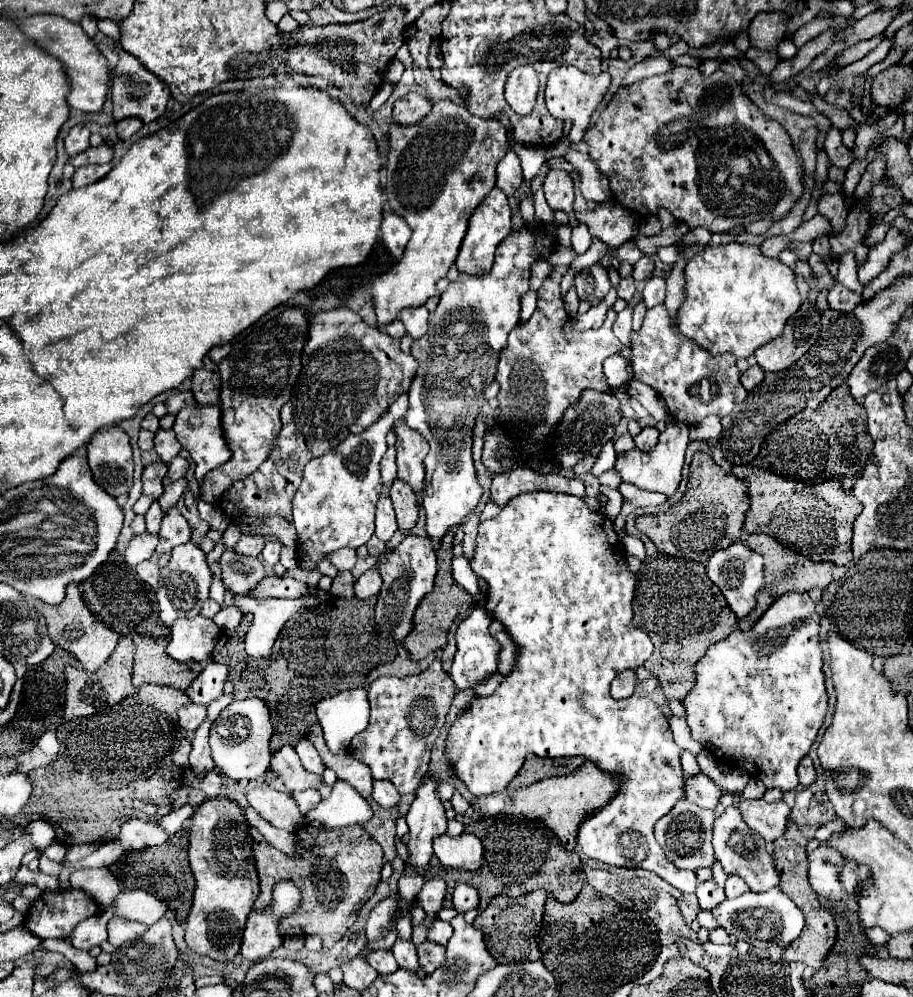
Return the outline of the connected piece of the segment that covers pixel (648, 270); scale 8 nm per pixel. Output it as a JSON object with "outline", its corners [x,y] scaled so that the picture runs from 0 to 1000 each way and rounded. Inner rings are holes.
{"outline":[[[704,257],[704,259],[696,265],[696,269],[693,269],[693,279],[696,279],[698,283],[711,281],[713,275],[715,275],[715,271],[717,271],[717,261],[715,261],[713,257]]]}

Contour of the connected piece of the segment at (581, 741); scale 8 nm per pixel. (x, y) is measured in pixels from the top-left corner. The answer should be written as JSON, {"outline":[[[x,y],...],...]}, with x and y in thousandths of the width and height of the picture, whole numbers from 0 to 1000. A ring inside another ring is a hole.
{"outline":[[[568,495],[558,502],[542,520],[525,526],[522,552],[516,562],[516,570],[536,586],[533,614],[549,622],[562,638],[568,648],[568,664],[562,676],[553,678],[553,684],[540,698],[520,700],[516,710],[512,710],[496,726],[490,744],[490,758],[501,780],[507,782],[520,798],[531,798],[553,792],[571,772],[577,756],[588,756],[595,760],[639,756],[643,762],[654,764],[663,774],[678,776],[680,792],[674,802],[636,826],[632,851],[636,851],[636,855],[645,861],[671,869],[702,869],[704,873],[717,875],[742,893],[759,897],[763,887],[761,875],[737,869],[726,851],[722,851],[717,839],[713,839],[715,826],[750,798],[750,778],[744,764],[746,752],[737,744],[731,718],[726,718],[711,700],[671,702],[667,696],[667,688],[676,674],[700,670],[715,654],[713,640],[693,628],[691,604],[696,594],[696,576],[687,576],[685,552],[671,532],[671,524],[663,516],[647,514],[639,499],[625,495]]]}

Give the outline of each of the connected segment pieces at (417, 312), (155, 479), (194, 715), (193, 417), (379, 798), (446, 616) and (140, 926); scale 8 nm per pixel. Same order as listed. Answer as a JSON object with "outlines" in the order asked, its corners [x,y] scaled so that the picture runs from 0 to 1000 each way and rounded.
{"outlines":[[[[459,307],[459,309],[446,309],[439,313],[439,323],[446,329],[446,335],[455,341],[459,337],[463,337],[468,333],[468,309]]],[[[181,463],[163,465],[157,471],[157,495],[146,508],[148,516],[159,516],[163,512],[163,508],[179,495],[179,479],[181,477],[183,477],[183,465]]],[[[207,706],[196,710],[196,728],[203,734],[214,734],[214,730],[225,722],[225,708],[222,706]]],[[[211,407],[211,409],[200,409],[196,415],[194,415],[194,421],[192,421],[192,427],[189,427],[192,435],[194,435],[194,441],[198,443],[200,449],[207,451],[211,463],[216,465],[214,467],[214,477],[221,487],[222,477],[246,465],[251,459],[253,459],[253,451],[244,439],[244,429],[242,429],[242,409],[240,407]]],[[[411,782],[409,784],[409,802],[419,810],[433,810],[433,806],[437,806],[439,798],[428,784]]],[[[492,532],[485,542],[479,546],[476,550],[479,556],[479,564],[481,564],[481,576],[479,576],[479,588],[476,594],[472,594],[468,600],[461,602],[457,614],[455,614],[455,630],[452,634],[444,640],[444,650],[450,654],[452,662],[463,662],[465,658],[470,658],[472,654],[479,654],[481,650],[490,648],[490,636],[492,630],[496,626],[496,622],[501,620],[501,616],[514,612],[514,608],[518,606],[518,600],[498,586],[496,576],[494,576],[494,560],[496,560],[496,532]]],[[[122,921],[117,927],[117,935],[119,935],[119,945],[130,951],[137,945],[150,943],[152,939],[157,939],[157,935],[161,933],[161,929],[157,925],[146,925],[139,921]]]]}

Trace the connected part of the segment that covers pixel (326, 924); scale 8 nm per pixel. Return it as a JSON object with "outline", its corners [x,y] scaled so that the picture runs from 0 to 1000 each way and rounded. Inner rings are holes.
{"outline":[[[380,828],[360,835],[347,835],[345,839],[325,845],[330,849],[341,849],[343,853],[338,853],[336,857],[332,855],[332,861],[321,863],[292,847],[284,832],[275,830],[275,839],[279,843],[277,851],[286,883],[286,899],[292,897],[292,903],[297,903],[299,899],[295,897],[299,897],[299,889],[306,883],[321,883],[332,899],[332,907],[327,907],[327,911],[319,919],[310,919],[310,923],[306,923],[306,937],[349,937],[354,941],[354,951],[363,951],[367,945],[371,945],[382,933],[387,919],[411,897],[411,891],[417,883],[419,853],[415,851],[415,847],[406,843],[406,839],[395,828]]]}

